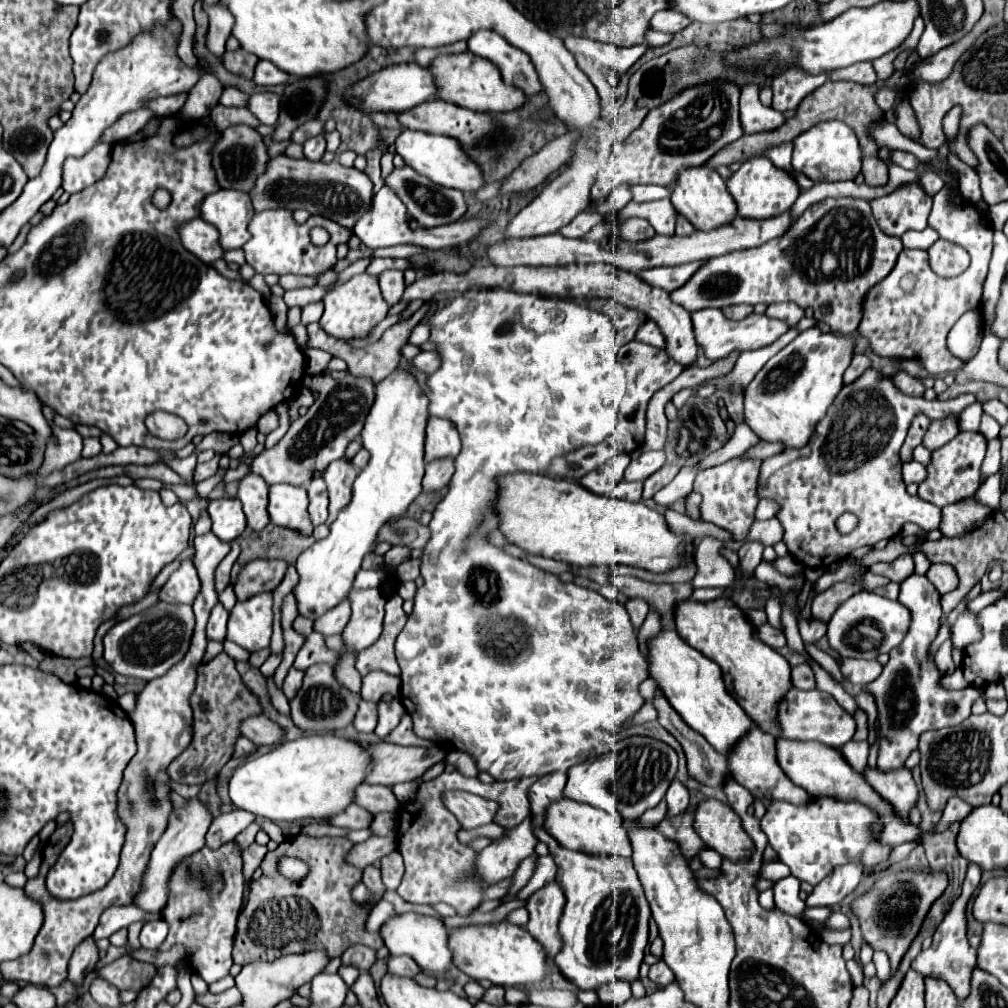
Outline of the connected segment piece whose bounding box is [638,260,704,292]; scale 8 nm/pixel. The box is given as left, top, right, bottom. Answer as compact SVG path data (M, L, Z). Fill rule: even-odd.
M704 260L698 262L688 262L688 264L678 264L678 266L660 266L660 268L648 268L644 272L638 272L640 278L644 278L648 284L656 288L664 288L666 292L674 292L676 288L684 286L686 280L690 280Z

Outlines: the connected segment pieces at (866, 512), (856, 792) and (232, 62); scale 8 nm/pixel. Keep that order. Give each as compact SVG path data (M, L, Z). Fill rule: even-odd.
M874 368L866 370L854 384L844 386L828 408L828 414L816 424L816 432L812 434L812 440L806 444L806 448L786 448L780 454L764 460L760 468L758 496L776 500L782 506L778 512L778 520L786 530L784 542L788 546L790 556L808 568L826 570L832 564L844 560L852 550L860 546L872 546L884 538L890 540L902 530L906 522L914 522L926 532L936 530L940 524L940 508L920 500L918 496L908 496L906 484L902 480L900 448L914 416L926 414L930 420L938 420L952 414L958 416L972 402L976 402L972 394L964 394L946 402L926 402L916 396L906 396L892 384L892 378L884 376ZM844 512L852 512L860 520L858 528L846 536L840 534L834 526L836 518Z
M778 738L776 740L776 760L778 760L780 768L784 770L784 774L788 774L788 778L794 784L804 788L812 796L836 796L840 800L860 800L862 804L876 810L884 818L892 816L892 806L888 802L884 802L870 788L870 784L866 782L866 778L860 772L854 772L848 766L848 762L842 758L842 754L838 750L832 750L820 742L802 742L802 740Z
M238 48L234 52L224 52L222 60L224 60L226 70L230 70L230 72L242 76L242 78L248 78L248 80L254 76L254 66L258 62L256 56L244 52L242 48Z

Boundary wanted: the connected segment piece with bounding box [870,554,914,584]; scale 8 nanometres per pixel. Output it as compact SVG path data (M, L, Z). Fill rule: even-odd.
M904 554L904 556L900 556L900 558L896 558L894 562L890 562L890 564L874 564L874 566L870 566L870 572L872 574L880 574L880 576L886 576L886 578L890 578L892 582L902 582L902 580L906 580L908 576L912 576L914 574L914 560L912 560L912 556L910 554Z

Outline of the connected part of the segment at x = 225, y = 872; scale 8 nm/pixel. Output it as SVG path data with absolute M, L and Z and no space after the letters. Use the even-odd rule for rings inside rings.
M232 840L218 850L204 846L200 852L194 852L176 866L168 886L168 904L162 910L162 920L168 922L170 930L160 948L170 950L172 944L182 944L188 966L212 984L226 976L232 966L232 936L246 890L242 854L236 842Z

